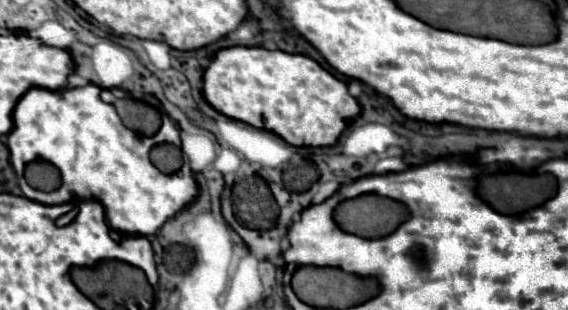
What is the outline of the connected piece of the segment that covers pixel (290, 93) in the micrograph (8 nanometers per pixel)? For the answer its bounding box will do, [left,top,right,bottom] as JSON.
[203,47,361,147]

